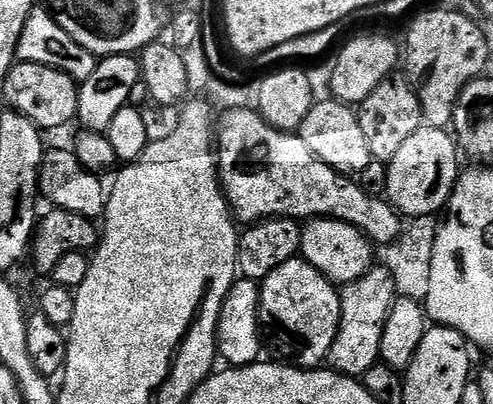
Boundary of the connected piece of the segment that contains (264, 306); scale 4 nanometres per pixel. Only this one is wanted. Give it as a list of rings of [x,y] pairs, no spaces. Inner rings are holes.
[[[303,257],[278,265],[260,283],[260,322],[266,332],[266,347],[285,365],[315,371],[325,366],[340,328],[340,291]]]

